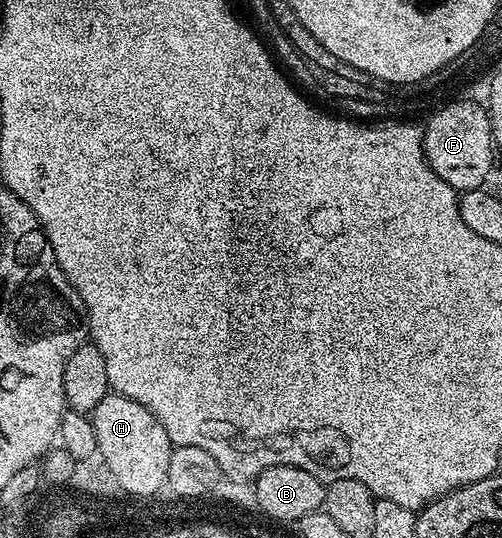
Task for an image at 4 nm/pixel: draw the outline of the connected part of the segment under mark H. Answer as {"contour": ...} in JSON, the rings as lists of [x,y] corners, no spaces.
{"contour":[[[107,394],[100,402],[100,406],[94,408],[92,419],[96,430],[98,450],[102,451],[105,456],[110,456],[110,468],[118,472],[118,480],[122,480],[126,488],[134,488],[134,492],[150,492],[152,488],[158,488],[158,480],[164,479],[164,474],[168,469],[172,445],[168,438],[168,430],[164,430],[156,414],[152,414],[152,410],[140,406],[140,402],[132,398]]]}

